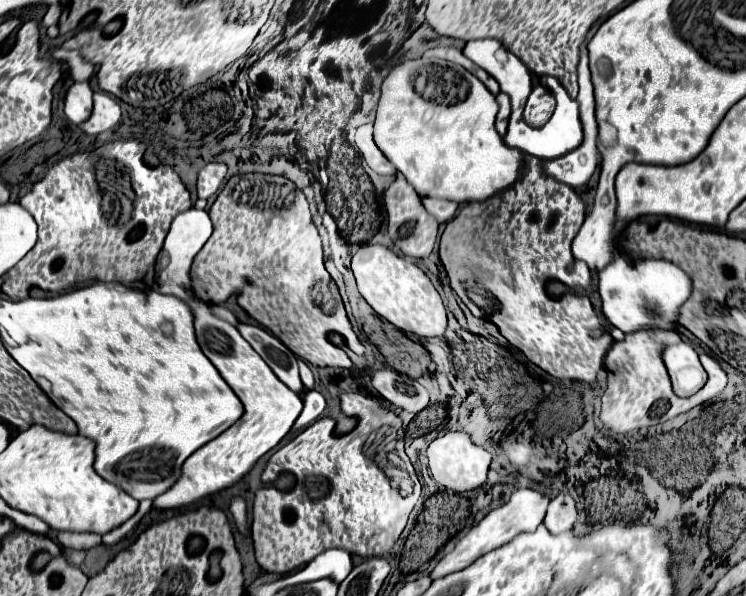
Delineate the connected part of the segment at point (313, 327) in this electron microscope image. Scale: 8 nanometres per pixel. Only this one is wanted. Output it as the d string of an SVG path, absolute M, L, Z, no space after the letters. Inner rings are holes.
M238 174L232 176L224 186L224 190L218 194L216 202L210 208L210 218L214 224L214 232L206 242L206 246L196 254L190 268L192 286L196 284L206 292L206 296L198 298L202 298L208 304L224 304L232 294L236 294L238 306L244 308L258 324L270 330L304 362L312 366L354 368L354 362L348 358L348 354L328 340L328 334L336 332L344 338L346 346L354 354L362 356L366 350L358 340L358 336L354 334L344 306L332 314L324 314L322 308L316 306L312 300L312 288L316 284L314 266L318 262L324 262L324 254L322 254L322 238L312 222L310 206L304 192L298 190L294 182L282 176Z

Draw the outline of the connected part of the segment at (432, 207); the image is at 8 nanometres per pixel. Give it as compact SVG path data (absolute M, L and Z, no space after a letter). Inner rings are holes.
M422 198L426 210L440 222L440 224L446 224L450 222L454 216L456 216L456 210L458 210L458 204L456 202L450 202L450 200L438 200L438 198Z

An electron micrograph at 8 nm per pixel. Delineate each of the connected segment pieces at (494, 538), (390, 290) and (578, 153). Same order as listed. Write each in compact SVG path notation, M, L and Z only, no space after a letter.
M532 488L516 490L516 492L512 494L512 498L510 498L504 506L492 510L478 526L474 526L474 528L456 544L456 548L454 548L450 554L446 554L446 556L436 564L436 568L430 572L430 578L436 580L436 578L440 578L440 576L458 572L458 570L470 566L476 558L484 556L486 552L490 552L490 550L494 550L494 548L500 548L502 544L510 542L516 534L536 530L538 524L542 524L542 520L544 520L544 514L546 514L548 504L550 504L550 498L548 498L546 494L542 494L542 492L538 492L538 490L532 490Z
M364 244L352 256L352 272L364 300L376 310L378 316L386 318L398 330L406 334L416 334L420 338L444 336L448 318L442 298L432 286L430 278L414 262L400 258L386 246Z
M582 46L582 60L580 60L580 68L578 68L578 84L580 84L580 94L578 94L578 104L580 104L580 120L582 120L582 128L584 128L584 140L582 144L560 156L560 158L554 158L554 160L542 160L542 166L544 166L544 174L556 178L558 182L564 182L568 186L584 186L588 180L590 180L590 172L596 170L596 154L598 154L598 126L596 126L596 120L594 120L594 94L592 94L592 82L590 82L590 70L588 70L588 54L586 54L586 48Z

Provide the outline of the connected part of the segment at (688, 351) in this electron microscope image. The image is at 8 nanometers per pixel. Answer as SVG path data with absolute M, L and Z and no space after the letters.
M680 342L676 346L666 346L664 364L672 378L676 396L688 398L706 384L706 370L702 368L696 350L686 342Z

